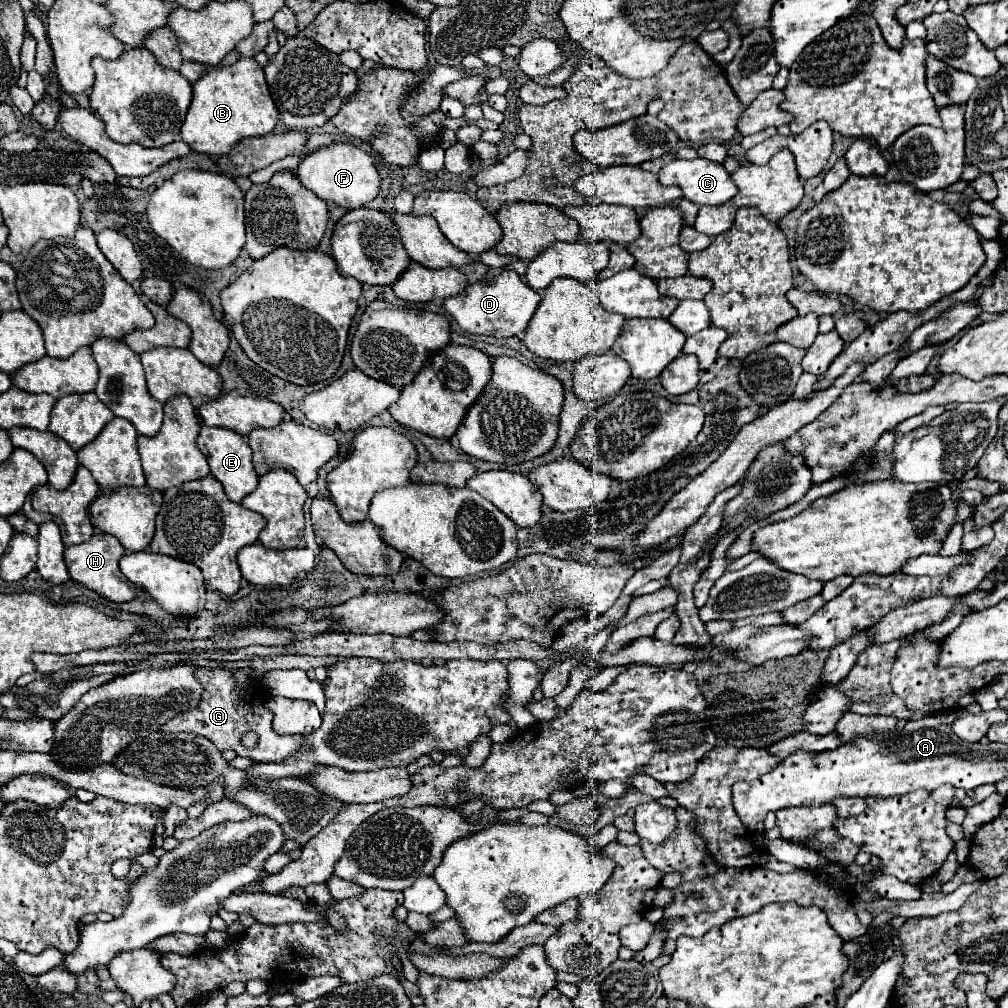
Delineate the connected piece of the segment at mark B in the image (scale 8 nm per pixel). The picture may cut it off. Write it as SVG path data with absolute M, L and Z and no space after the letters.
M240 57L228 67L208 67L192 87L194 97L180 133L192 151L224 155L244 137L262 137L272 133L278 121L278 109L270 97L264 71L252 57Z

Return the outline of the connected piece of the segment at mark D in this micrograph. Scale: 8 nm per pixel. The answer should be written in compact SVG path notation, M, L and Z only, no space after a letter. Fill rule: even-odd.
M504 269L494 279L468 285L462 293L448 297L444 301L444 307L458 321L458 325L468 333L492 335L492 337L512 337L528 327L528 321L532 319L534 311L538 309L540 299L542 297L532 287L528 287L516 271Z

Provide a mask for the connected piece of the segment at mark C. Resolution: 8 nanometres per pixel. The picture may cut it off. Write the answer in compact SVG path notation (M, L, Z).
M700 157L692 161L674 159L666 163L658 173L658 181L662 185L678 185L684 191L684 197L698 207L722 205L738 193L738 187L720 163Z

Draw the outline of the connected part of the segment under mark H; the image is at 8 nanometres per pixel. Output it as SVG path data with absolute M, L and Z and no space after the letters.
M96 533L92 535L88 541L80 543L80 545L70 545L66 547L66 553L64 553L64 561L66 561L66 567L70 571L70 577L96 591L98 595L110 599L110 601L116 601L116 603L122 603L122 601L130 601L136 597L136 587L134 583L130 583L122 571L118 569L118 561L120 557L124 555L124 547L120 545L120 541L108 533Z

